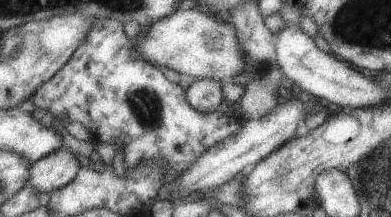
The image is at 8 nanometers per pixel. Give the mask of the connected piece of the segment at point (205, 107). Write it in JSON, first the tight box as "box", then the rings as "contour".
{"box":[185,79,224,113],"contour":[[[194,79],[185,90],[188,104],[203,113],[220,110],[224,95],[219,81],[212,79]]]}

